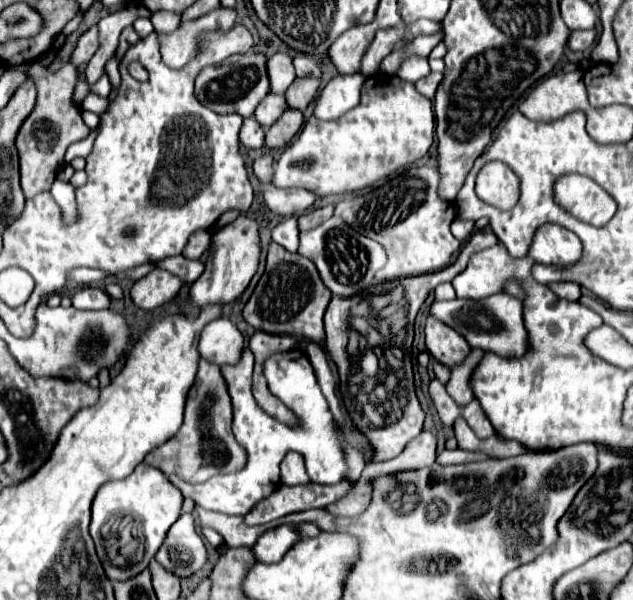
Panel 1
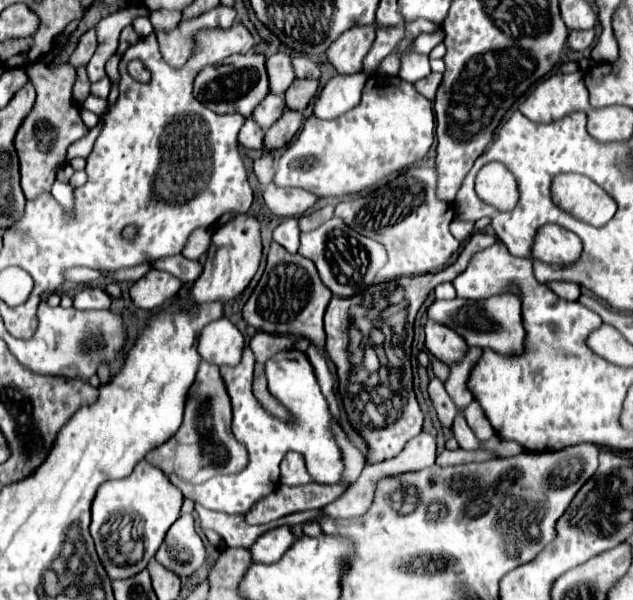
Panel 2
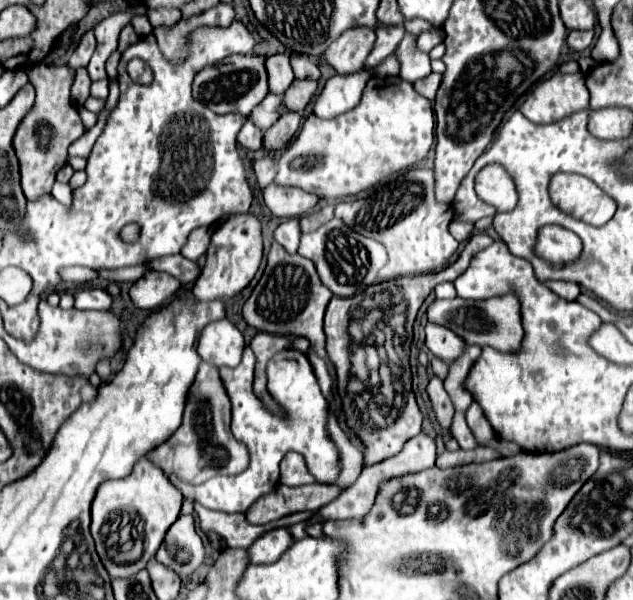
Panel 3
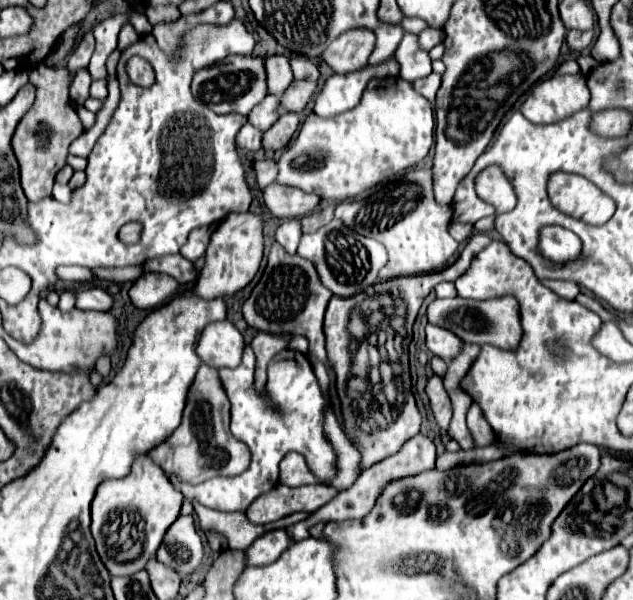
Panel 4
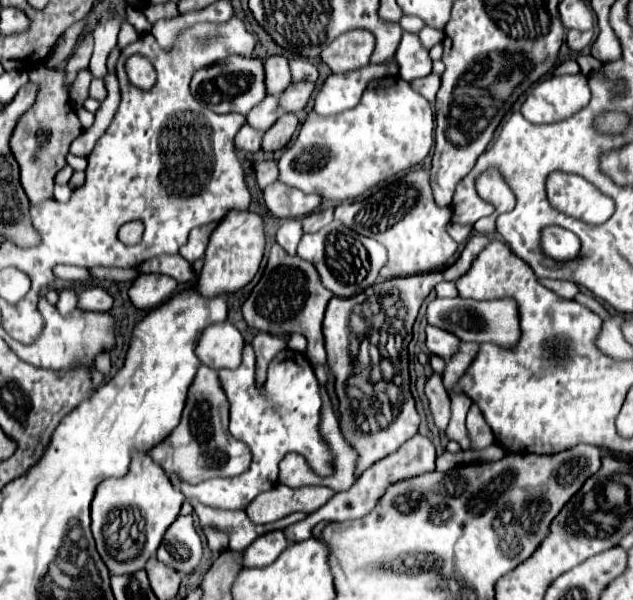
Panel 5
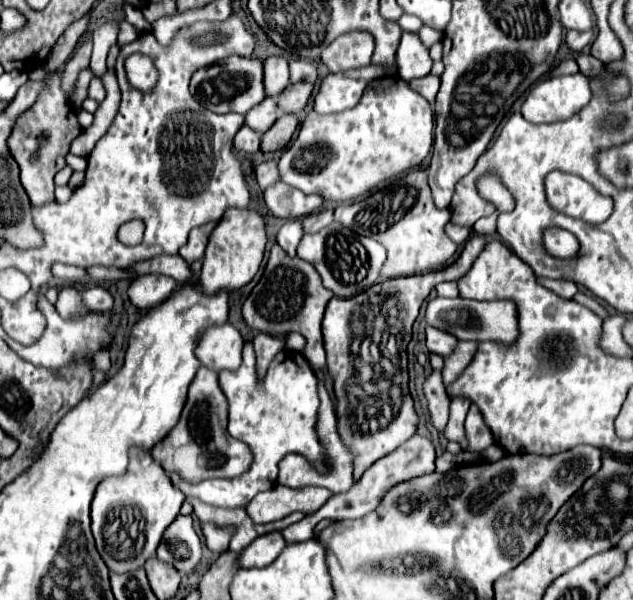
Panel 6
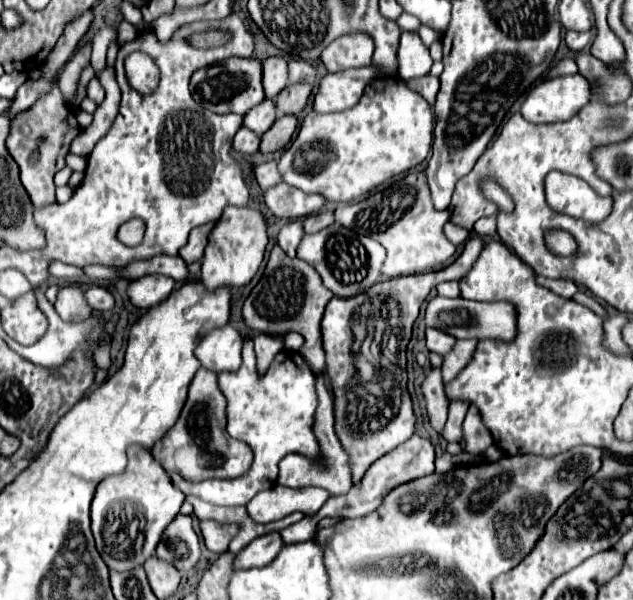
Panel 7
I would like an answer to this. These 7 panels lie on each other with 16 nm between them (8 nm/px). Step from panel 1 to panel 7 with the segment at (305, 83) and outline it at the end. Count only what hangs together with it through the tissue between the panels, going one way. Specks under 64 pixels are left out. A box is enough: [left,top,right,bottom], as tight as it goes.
[276,84,312,114]

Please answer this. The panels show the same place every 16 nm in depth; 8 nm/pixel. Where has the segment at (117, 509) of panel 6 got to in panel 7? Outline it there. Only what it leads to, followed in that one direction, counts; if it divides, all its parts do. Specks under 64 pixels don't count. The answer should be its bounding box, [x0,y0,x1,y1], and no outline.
[90,444,184,570]

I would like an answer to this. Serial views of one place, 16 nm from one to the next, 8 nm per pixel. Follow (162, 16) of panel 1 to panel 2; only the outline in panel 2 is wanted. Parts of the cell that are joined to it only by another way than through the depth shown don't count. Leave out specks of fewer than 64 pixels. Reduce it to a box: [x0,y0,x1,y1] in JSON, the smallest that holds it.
[148,10,182,30]

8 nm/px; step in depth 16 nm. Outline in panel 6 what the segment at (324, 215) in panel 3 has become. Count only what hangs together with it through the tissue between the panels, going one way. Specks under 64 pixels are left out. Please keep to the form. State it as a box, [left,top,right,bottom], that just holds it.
[302,210,334,232]

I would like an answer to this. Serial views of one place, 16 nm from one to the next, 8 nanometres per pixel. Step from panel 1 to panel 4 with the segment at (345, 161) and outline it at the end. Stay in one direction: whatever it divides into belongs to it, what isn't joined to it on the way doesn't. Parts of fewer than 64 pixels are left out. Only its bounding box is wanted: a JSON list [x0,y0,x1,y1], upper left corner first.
[278,76,432,200]

